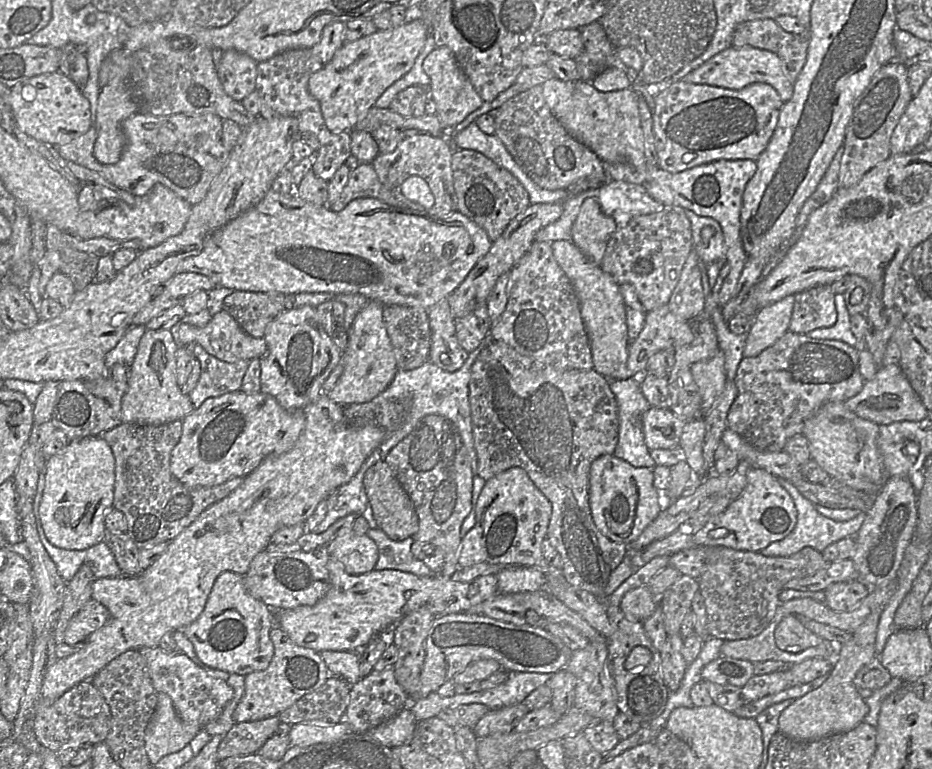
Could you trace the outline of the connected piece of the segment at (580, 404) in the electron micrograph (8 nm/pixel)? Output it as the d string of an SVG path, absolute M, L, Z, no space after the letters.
M492 339L471 367L468 388L477 454L476 475L487 481L511 467L524 469L552 504L549 526L542 543L544 558L560 570L571 585L602 599L611 573L629 554L628 544L610 540L597 528L590 507L591 465L599 457L613 454L618 443L618 406L610 389L610 380L593 369L557 370Z

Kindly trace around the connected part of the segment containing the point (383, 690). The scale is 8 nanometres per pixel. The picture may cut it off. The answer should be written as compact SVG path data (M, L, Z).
M394 668L372 671L353 684L350 689L349 702L340 723L349 724L356 732L367 732L388 721L410 704L408 695L395 678Z

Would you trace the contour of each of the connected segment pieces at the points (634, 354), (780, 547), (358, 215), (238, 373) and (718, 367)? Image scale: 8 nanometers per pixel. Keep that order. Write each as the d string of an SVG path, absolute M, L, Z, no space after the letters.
M667 304L648 312L643 329L635 340L629 342L624 374L618 375L616 380L633 378L639 372L645 372L651 356L662 350L676 349L688 345L694 337L691 321L679 319L670 311Z
M778 479L780 484L787 490L792 497L797 510L797 523L793 531L784 539L771 543L760 552L765 556L781 556L788 557L801 551L805 547L811 547L819 552L823 552L829 545L847 537L855 537L859 531L864 519L865 513L860 513L858 516L848 521L835 521L820 514L816 505L804 497L801 492L791 483L786 480Z
M269 189L256 206L216 230L207 239L200 253L181 261L177 266L176 274L181 272L203 274L208 276L215 283L215 286L230 288L235 291L281 292L285 295L294 295L302 292L334 293L338 295L358 294L366 297L369 301L378 301L384 306L398 305L429 310L438 301L451 294L465 280L478 261L487 254L492 244L493 242L482 227L458 211L446 217L433 217L426 213L398 209L375 198L363 197L351 201L341 211L334 212L328 207L328 204L312 204L301 199L294 191L288 194L280 194Z
M179 346L192 351L200 362L201 375L189 393L191 402L198 408L204 401L239 390L251 360L228 363L207 353L202 346Z
M719 348L713 357L692 364L689 371L702 398L701 418L703 418L705 412L724 391L726 384L724 352Z

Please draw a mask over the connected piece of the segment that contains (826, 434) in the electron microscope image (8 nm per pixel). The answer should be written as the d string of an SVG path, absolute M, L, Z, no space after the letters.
M828 402L806 422L803 434L809 441L812 459L831 478L869 495L877 495L885 481L882 457L878 448L878 430L879 425L858 417L844 406L844 402Z

